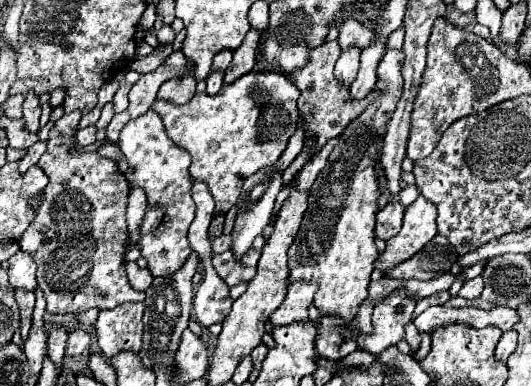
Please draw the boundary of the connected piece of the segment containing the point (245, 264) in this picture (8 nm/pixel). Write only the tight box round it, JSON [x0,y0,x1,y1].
[213,235,265,285]

